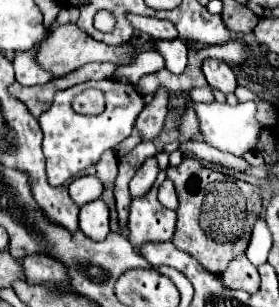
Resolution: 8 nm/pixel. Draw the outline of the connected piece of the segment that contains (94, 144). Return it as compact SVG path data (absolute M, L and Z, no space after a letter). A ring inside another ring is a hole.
M110 79L88 81L82 85L74 85L66 91L58 91L52 107L38 119L40 129L44 133L42 149L46 157L46 171L50 185L58 187L66 179L76 177L78 171L86 169L88 165L94 165L104 151L114 149L120 141L124 141L130 135L136 117L142 109L144 109L142 95L136 91L136 87L122 81L110 81ZM88 87L98 87L106 97L106 109L100 115L80 115L72 109L74 95L78 95Z

